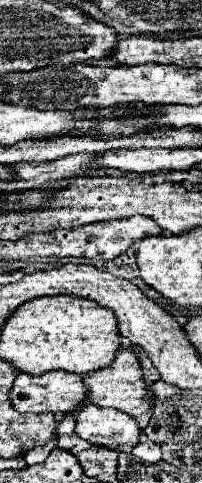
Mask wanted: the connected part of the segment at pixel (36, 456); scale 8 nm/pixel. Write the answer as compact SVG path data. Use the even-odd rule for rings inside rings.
M54 437L52 441L48 441L48 445L32 449L32 451L24 457L24 461L26 461L28 465L38 465L38 463L44 463L44 461L48 459L48 455L50 455L50 451L52 451L54 447L56 447L56 437Z

